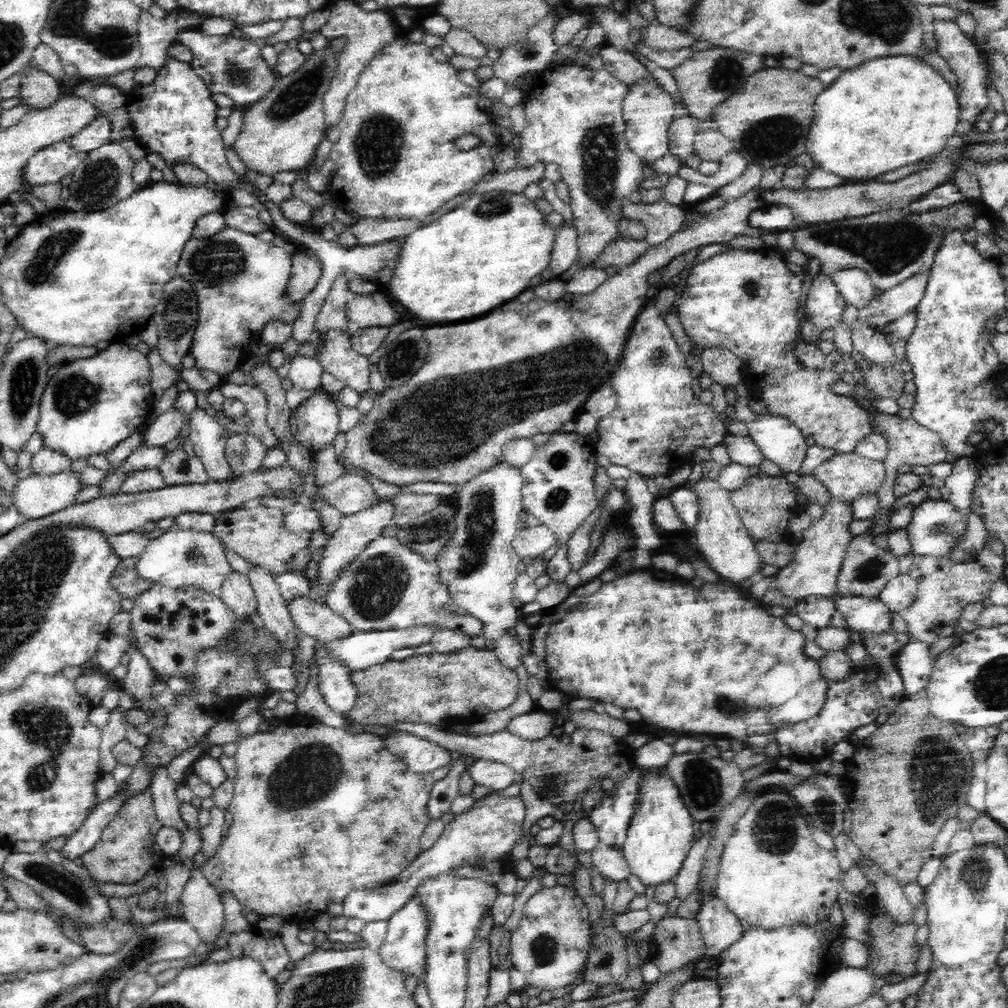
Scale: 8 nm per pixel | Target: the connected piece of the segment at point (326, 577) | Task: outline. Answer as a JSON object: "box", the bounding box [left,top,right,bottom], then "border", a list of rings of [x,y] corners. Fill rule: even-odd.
{"box":[310,499,393,605],"border":[[[381,499],[381,501],[375,502],[372,506],[358,512],[358,514],[352,514],[350,516],[344,516],[341,518],[340,528],[336,532],[332,533],[332,538],[328,540],[326,546],[324,546],[324,554],[322,560],[320,560],[320,566],[317,573],[312,578],[312,586],[310,598],[314,602],[322,603],[325,605],[326,596],[332,588],[332,584],[338,580],[338,576],[344,572],[344,569],[360,555],[366,549],[366,546],[375,540],[378,536],[381,536],[384,532],[384,528],[391,526],[393,518],[393,508],[390,501]],[[318,576],[315,580],[313,578]]]}

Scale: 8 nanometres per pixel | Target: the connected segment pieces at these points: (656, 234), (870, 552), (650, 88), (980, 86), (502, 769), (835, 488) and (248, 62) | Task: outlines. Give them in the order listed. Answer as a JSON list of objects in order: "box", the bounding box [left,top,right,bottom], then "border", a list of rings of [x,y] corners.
[{"box":[622,190,688,246],"border":[[[662,190],[662,198],[656,200],[653,203],[631,203],[625,202],[622,206],[622,216],[628,218],[641,220],[646,225],[646,240],[649,244],[660,246],[660,243],[666,242],[676,230],[680,230],[682,224],[686,220],[686,214],[688,213],[683,206],[674,206],[668,204],[663,197],[664,191]]]},{"box":[836,527,899,598],"border":[[[870,527],[867,532],[852,538],[837,579],[836,592],[852,597],[878,598],[884,586],[899,576],[899,558],[888,550],[876,546],[874,537]]]},{"box":[622,76,679,164],"border":[[[651,76],[644,78],[642,82],[630,84],[627,90],[628,96],[624,98],[622,106],[622,115],[626,121],[626,140],[630,149],[642,161],[652,164],[669,153],[669,126],[672,120],[679,115],[679,106],[672,100],[672,96]]]},{"box":[933,19,990,122],"border":[[[933,19],[933,28],[935,37],[938,40],[938,54],[942,59],[945,59],[950,65],[950,70],[960,80],[960,90],[958,90],[959,106],[960,106],[960,120],[968,120],[968,122],[976,122],[980,110],[984,110],[986,106],[990,106],[988,98],[986,98],[986,66],[982,58],[982,53],[973,42],[973,39],[966,35],[960,29],[960,25],[956,24],[955,20],[938,20]]]},{"box":[469,759,516,792],"border":[[[477,759],[469,766],[475,784],[502,792],[516,780],[516,771],[510,766],[492,759]]]},{"box":[813,451,885,502],"border":[[[854,451],[836,453],[832,458],[814,468],[813,475],[828,489],[828,492],[834,498],[843,499],[844,502],[852,502],[860,494],[878,492],[885,479],[885,464],[868,460]]]},{"box":[175,27,278,106],"border":[[[197,27],[180,30],[175,39],[180,40],[178,44],[188,47],[192,53],[192,69],[208,83],[212,93],[228,95],[236,106],[254,105],[278,83],[276,70],[268,68],[262,58],[261,49],[252,44],[251,40],[238,40],[232,35],[203,34]]]}]

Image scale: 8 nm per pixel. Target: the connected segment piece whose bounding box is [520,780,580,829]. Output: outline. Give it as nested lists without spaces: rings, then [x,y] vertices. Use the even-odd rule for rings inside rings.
[[[525,780],[522,781],[520,786],[520,797],[526,807],[524,818],[525,829],[530,828],[537,820],[544,818],[544,816],[552,816],[556,821],[570,819],[573,822],[573,825],[580,819],[573,810],[570,813],[566,813],[560,807],[554,806],[554,804],[548,802],[548,800],[542,799],[542,797],[534,792],[532,785],[528,784]]]

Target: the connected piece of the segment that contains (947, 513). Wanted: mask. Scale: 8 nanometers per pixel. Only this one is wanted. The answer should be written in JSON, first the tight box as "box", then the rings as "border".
{"box":[907,498,970,557],"border":[[[927,498],[914,507],[912,521],[907,527],[908,541],[910,541],[910,547],[912,547],[910,555],[912,557],[948,557],[959,539],[966,533],[969,522],[970,515],[959,512],[950,501]]]}

